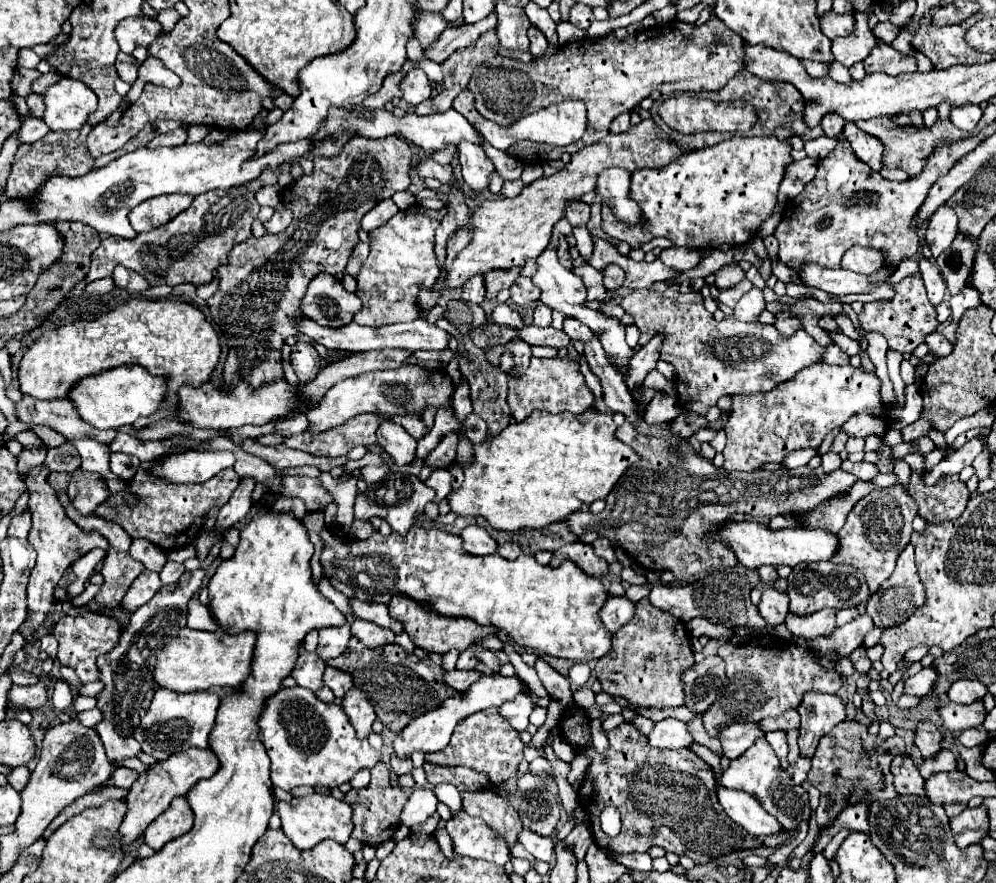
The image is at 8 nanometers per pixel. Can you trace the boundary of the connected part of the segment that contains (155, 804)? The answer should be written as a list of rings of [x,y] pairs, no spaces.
[[[189,748],[185,752],[169,756],[163,762],[157,762],[147,772],[139,774],[127,796],[129,814],[121,824],[121,834],[125,836],[125,844],[133,842],[151,824],[151,820],[155,820],[161,812],[165,812],[175,796],[185,796],[193,784],[213,776],[219,770],[219,766],[221,766],[219,758],[209,748]]]

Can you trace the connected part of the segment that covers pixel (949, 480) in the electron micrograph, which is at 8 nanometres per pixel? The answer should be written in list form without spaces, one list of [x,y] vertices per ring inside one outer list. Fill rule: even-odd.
[[[915,472],[911,474],[911,484],[907,492],[917,502],[919,516],[927,524],[939,524],[961,516],[971,494],[967,486],[959,480],[959,474],[949,474],[945,476],[945,480],[941,480],[941,484],[925,488],[925,484],[921,484],[921,476]]]

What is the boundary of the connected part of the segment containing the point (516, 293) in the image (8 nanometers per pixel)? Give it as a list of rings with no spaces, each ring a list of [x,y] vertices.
[[[517,278],[515,284],[509,288],[511,290],[511,302],[517,304],[517,306],[529,306],[529,304],[535,304],[541,296],[541,290],[533,284],[531,278]]]

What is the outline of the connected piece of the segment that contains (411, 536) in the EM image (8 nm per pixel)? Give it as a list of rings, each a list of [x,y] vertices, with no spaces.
[[[413,526],[407,536],[401,536],[397,532],[383,536],[375,532],[369,540],[341,538],[329,528],[323,528],[319,536],[325,544],[321,550],[323,572],[329,578],[331,586],[343,592],[347,598],[387,604],[393,594],[405,594],[407,598],[437,612],[439,616],[467,616],[481,626],[487,626],[489,622],[505,630],[521,648],[533,650],[537,654],[571,658],[575,662],[599,660],[611,648],[611,632],[605,630],[599,618],[599,610],[607,600],[605,588],[599,578],[587,576],[575,562],[563,562],[559,568],[551,568],[541,566],[533,556],[519,556],[517,560],[507,560],[499,554],[473,556],[465,552],[461,536],[423,526]]]

